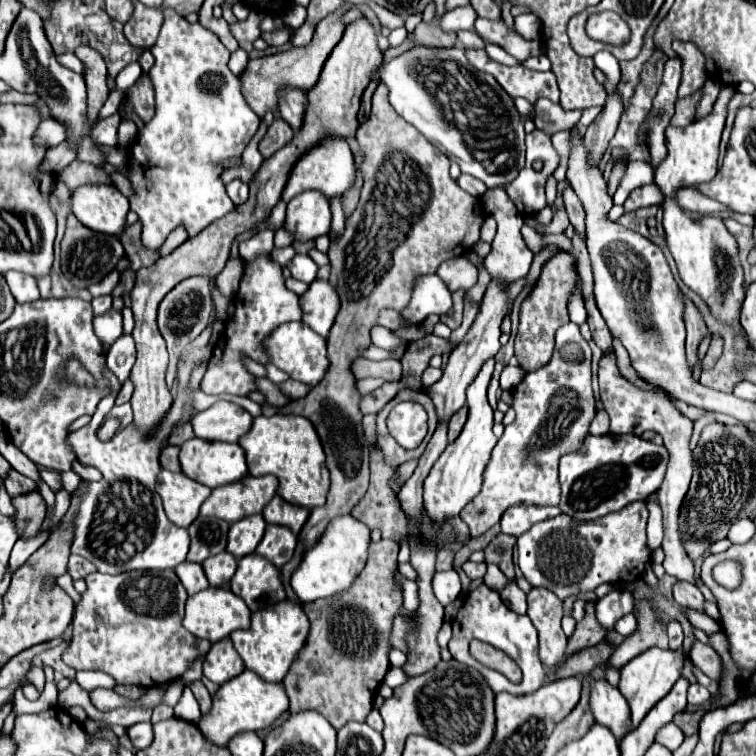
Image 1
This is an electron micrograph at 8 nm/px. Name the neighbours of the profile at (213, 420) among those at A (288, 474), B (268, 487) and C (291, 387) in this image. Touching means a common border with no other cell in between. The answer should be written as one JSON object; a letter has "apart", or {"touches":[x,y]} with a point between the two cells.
{"A":{"touches":[246,431]},"B":"apart","C":"apart"}

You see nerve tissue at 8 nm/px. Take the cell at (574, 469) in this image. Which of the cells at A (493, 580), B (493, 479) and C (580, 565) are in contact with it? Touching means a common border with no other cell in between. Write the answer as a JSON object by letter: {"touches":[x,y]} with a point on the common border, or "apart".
{"A":"apart","B":{"touches":[558,466]},"C":{"touches":[602,515]}}

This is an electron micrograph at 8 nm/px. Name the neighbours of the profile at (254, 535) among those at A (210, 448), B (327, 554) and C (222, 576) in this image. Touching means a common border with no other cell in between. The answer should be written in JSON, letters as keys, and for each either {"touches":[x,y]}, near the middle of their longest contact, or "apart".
{"A":"apart","B":"apart","C":{"touches":[232,554]}}

